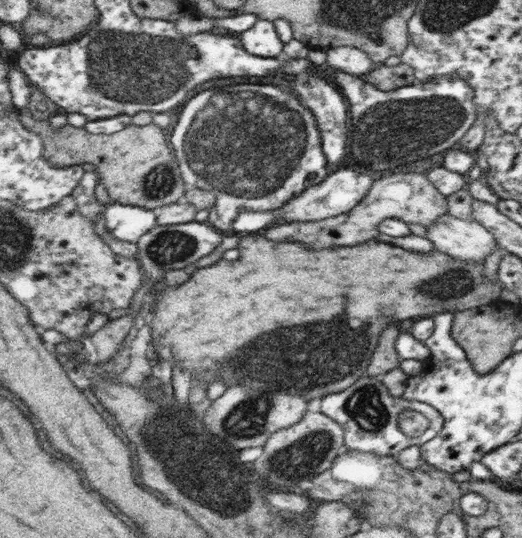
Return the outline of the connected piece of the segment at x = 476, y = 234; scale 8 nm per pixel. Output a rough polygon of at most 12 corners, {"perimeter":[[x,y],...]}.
{"perimeter":[[446,212],[428,228],[436,250],[486,260],[498,242],[474,219]]}

